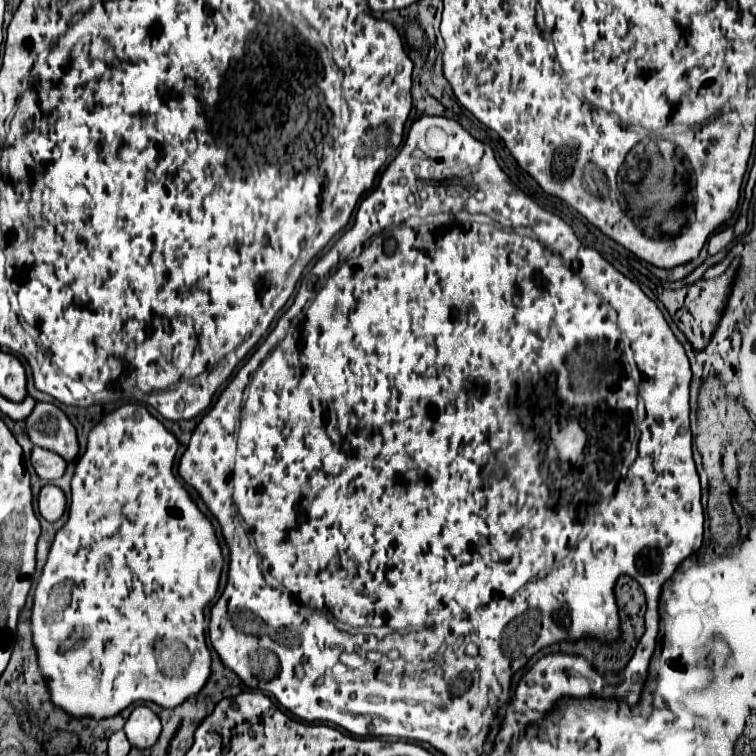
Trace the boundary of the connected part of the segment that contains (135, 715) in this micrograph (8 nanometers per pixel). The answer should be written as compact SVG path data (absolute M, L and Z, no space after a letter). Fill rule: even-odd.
M136 706L124 724L124 732L128 736L128 742L134 748L146 750L156 744L160 732L162 732L162 724L150 708Z

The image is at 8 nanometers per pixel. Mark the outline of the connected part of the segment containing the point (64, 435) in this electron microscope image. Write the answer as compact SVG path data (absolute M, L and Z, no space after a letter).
M38 402L26 418L26 434L34 446L52 450L64 460L74 460L78 454L76 430L66 414L46 402Z

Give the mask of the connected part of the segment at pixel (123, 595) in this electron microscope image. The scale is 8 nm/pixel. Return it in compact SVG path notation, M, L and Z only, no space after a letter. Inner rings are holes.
M124 404L110 414L106 414L88 434L88 446L86 452L78 458L76 470L72 476L72 500L68 508L68 520L66 524L56 532L44 570L38 578L38 586L34 590L34 604L32 604L32 616L30 616L30 628L32 628L32 644L36 648L38 666L46 680L50 702L58 708L62 708L66 714L82 718L112 718L120 714L124 708L128 708L134 702L154 702L162 708L176 708L182 702L186 702L190 696L196 696L202 686L210 678L210 650L204 642L204 610L212 604L220 574L222 574L222 548L218 544L216 532L212 522L200 512L196 502L192 500L190 492L184 488L184 484L174 476L174 458L178 452L178 440L172 432L164 428L160 420L156 420L144 406L140 404ZM70 638L76 642L70 646Z

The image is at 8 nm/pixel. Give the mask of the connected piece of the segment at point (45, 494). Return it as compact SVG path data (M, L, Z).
M46 484L38 494L38 512L48 522L58 520L66 510L66 496L58 486Z

